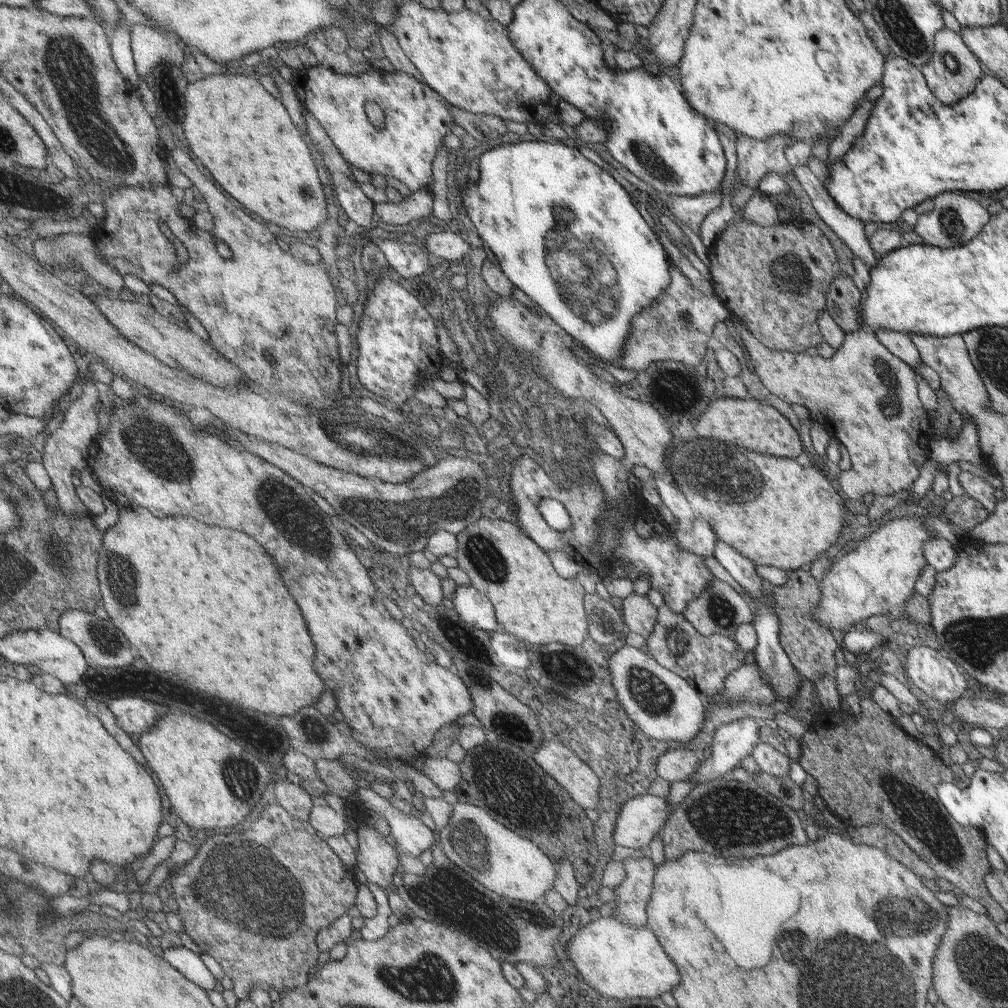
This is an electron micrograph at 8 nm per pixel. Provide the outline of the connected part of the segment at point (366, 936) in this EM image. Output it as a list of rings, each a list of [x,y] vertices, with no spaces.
[[[357,866],[354,868],[355,872],[359,872],[359,884],[368,888],[376,904],[376,912],[373,918],[361,918],[361,928],[359,929],[361,939],[375,941],[386,935],[389,928],[387,918],[390,915],[390,907],[387,904],[387,895],[377,885],[368,883]]]

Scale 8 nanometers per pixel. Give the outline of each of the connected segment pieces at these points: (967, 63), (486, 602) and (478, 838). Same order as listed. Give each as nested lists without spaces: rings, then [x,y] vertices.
[[[946,27],[941,30],[934,28],[931,59],[921,67],[922,76],[927,88],[942,102],[943,105],[955,104],[965,96],[971,95],[981,81],[981,66],[975,55],[963,44],[959,35]]]
[[[456,586],[450,599],[455,612],[467,624],[471,624],[479,630],[485,630],[490,634],[497,631],[495,629],[497,614],[494,613],[489,598],[483,596],[483,593],[478,592],[473,586]]]
[[[458,801],[451,808],[449,823],[436,833],[436,840],[449,859],[463,864],[469,876],[501,897],[528,903],[542,900],[551,889],[553,878],[557,878],[551,860],[535,844],[503,828],[481,808]]]

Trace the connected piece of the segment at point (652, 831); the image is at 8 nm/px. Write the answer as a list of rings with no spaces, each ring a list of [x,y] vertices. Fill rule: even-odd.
[[[635,796],[622,804],[616,817],[613,842],[631,850],[647,851],[651,839],[668,821],[672,807],[658,796]]]

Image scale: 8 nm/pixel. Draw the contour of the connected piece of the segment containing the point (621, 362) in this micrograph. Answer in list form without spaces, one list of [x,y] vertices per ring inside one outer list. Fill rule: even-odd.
[[[677,268],[670,269],[670,277],[671,283],[667,284],[666,291],[661,292],[637,316],[633,316],[629,336],[625,340],[625,351],[621,352],[619,360],[613,360],[611,364],[615,368],[645,370],[657,360],[671,360],[685,366],[703,362],[713,324],[725,320],[727,310],[714,295],[701,294]]]

